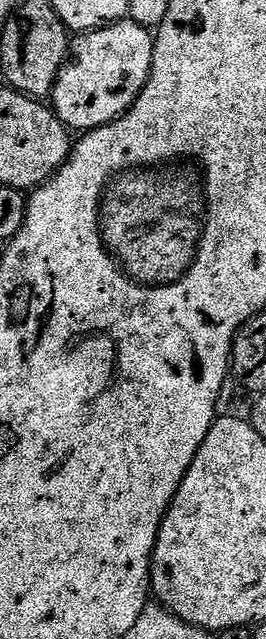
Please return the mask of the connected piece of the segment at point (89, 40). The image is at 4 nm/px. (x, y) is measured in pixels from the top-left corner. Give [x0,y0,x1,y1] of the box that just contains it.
[50,18,153,130]

